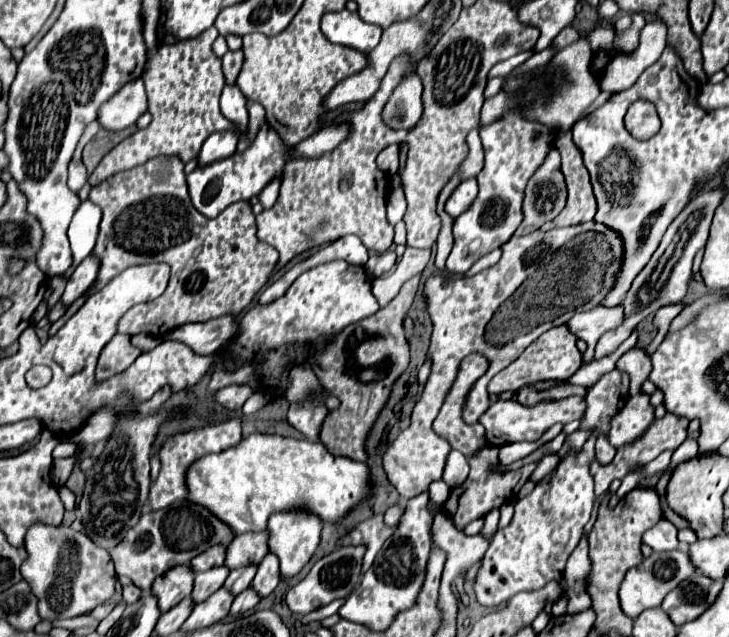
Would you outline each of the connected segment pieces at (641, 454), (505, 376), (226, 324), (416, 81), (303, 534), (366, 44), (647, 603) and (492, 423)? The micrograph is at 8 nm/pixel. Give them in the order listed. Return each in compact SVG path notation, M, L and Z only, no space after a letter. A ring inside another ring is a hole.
M666 413L662 419L656 419L656 421L650 425L650 429L648 429L638 441L634 441L632 445L620 447L620 449L616 451L616 457L614 457L614 461L612 461L610 465L600 465L598 461L594 461L594 463L592 463L592 475L594 475L594 481L596 481L596 495L604 493L614 479L626 477L632 469L650 463L650 461L656 459L662 451L666 451L666 449L672 449L672 451L674 451L674 449L688 437L688 423L690 423L690 421L684 421L684 417L676 417L674 413Z
M558 325L546 333L542 333L534 343L530 343L524 353L512 361L506 369L496 373L488 384L488 392L498 395L502 391L518 391L526 383L548 381L548 379L570 379L582 365L582 353L576 347L578 337L568 329L568 325Z
M220 317L204 323L190 323L190 325L178 325L172 333L166 335L166 339L176 339L186 343L194 353L198 355L212 355L214 351L220 351L226 347L226 343L236 335L238 323L234 317Z
M410 73L392 93L384 107L384 121L394 129L410 129L422 117L422 97L418 97L422 81L418 75Z
M300 511L274 513L268 519L268 533L270 533L268 547L280 559L282 579L298 575L302 571L302 567L312 559L312 555L316 553L316 549L320 545L320 529L322 529L322 523L312 513L300 513Z
M344 9L326 13L322 17L322 33L332 43L340 43L368 54L378 45L382 27L360 21L358 13L350 13L348 9Z
M676 549L676 551L666 551L666 553L652 553L648 559L644 559L640 565L628 569L628 573L624 575L624 581L620 585L620 607L628 617L638 617L644 609L650 607L660 607L662 599L666 597L666 593L670 589L674 589L680 581L688 579L690 575L694 575L696 569L692 567L688 553Z
M566 397L562 401L540 401L536 405L520 405L516 399L498 399L492 403L486 413L480 417L480 423L486 429L486 441L490 445L506 445L514 441L536 441L540 439L554 423L570 423L584 415L586 401L582 397Z

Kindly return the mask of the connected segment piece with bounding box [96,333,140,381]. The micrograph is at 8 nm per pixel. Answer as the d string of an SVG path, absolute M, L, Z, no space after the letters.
M116 333L112 339L112 345L106 345L100 353L98 367L96 367L96 379L108 379L110 375L116 375L130 367L136 357L140 355L140 349L130 345L130 337L124 333Z

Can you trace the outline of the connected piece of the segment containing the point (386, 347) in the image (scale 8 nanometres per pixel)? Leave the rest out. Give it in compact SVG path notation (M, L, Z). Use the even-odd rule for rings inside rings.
M420 275L412 277L408 283L402 285L400 293L392 299L392 305L386 305L372 317L346 327L332 339L332 343L328 343L314 355L314 373L318 375L320 383L340 399L340 407L328 413L320 431L320 441L336 455L346 455L354 461L368 459L368 435L392 393L396 379L410 365L410 345L404 333L404 317L412 307L418 283Z

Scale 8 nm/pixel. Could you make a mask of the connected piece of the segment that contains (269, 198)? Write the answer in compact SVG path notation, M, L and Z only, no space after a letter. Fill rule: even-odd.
M274 179L262 193L260 193L260 203L264 205L264 209L272 209L272 205L276 203L278 199L278 179Z

